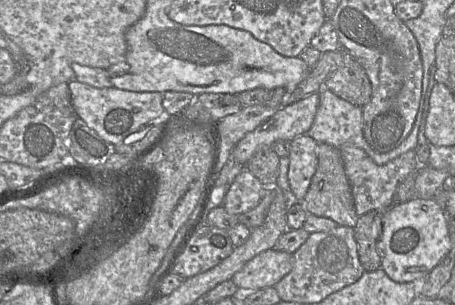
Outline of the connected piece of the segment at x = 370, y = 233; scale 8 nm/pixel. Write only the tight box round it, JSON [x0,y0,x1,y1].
[353,211,383,271]

